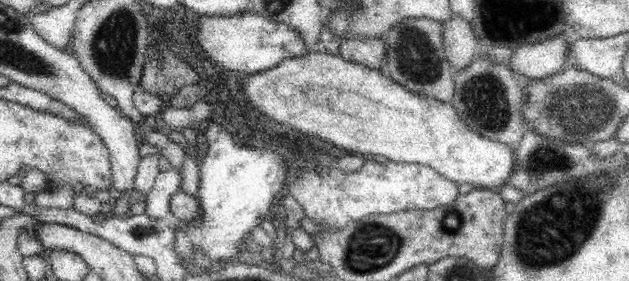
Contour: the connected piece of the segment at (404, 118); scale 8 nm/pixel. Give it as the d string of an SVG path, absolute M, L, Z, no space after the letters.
M315 50L301 58L287 58L273 70L247 76L244 80L244 91L249 102L269 118L281 124L288 124L307 136L326 140L341 150L365 156L367 154L385 156L387 160L401 166L405 164L428 166L439 176L457 185L471 184L474 189L502 186L504 180L511 174L513 146L491 142L471 132L452 103L415 93L395 82L384 71L355 61L347 61L340 54Z

